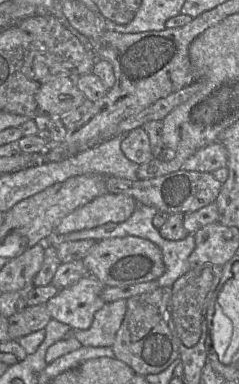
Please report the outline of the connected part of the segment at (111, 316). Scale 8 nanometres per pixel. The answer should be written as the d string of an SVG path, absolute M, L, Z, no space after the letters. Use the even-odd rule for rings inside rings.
M127 299L105 303L86 330L73 330L74 336L83 346L112 347L117 331L124 319Z

